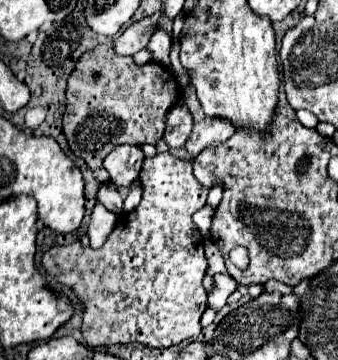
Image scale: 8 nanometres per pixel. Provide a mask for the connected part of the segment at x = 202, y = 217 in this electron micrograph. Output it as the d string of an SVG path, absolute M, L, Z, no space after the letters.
M205 205L203 209L199 209L199 211L192 216L195 225L199 227L199 231L201 231L201 235L203 235L205 239L209 237L209 227L211 227L211 217L213 217L213 213L215 213L215 209L211 209L211 207Z

